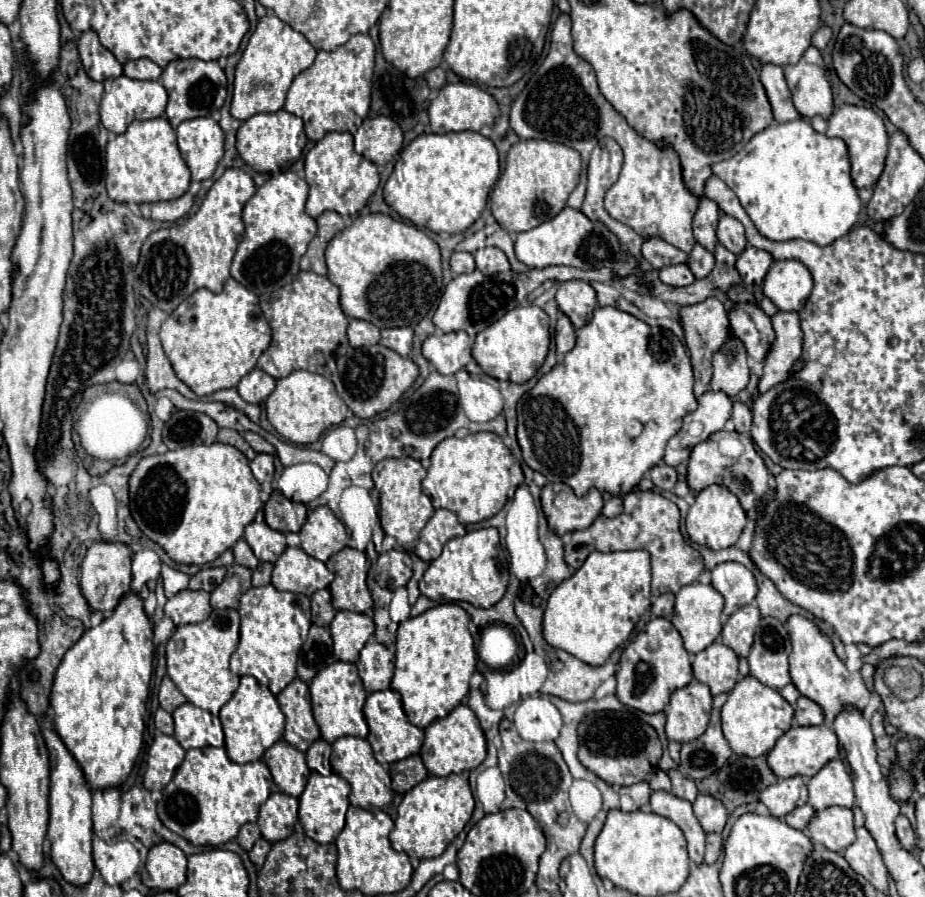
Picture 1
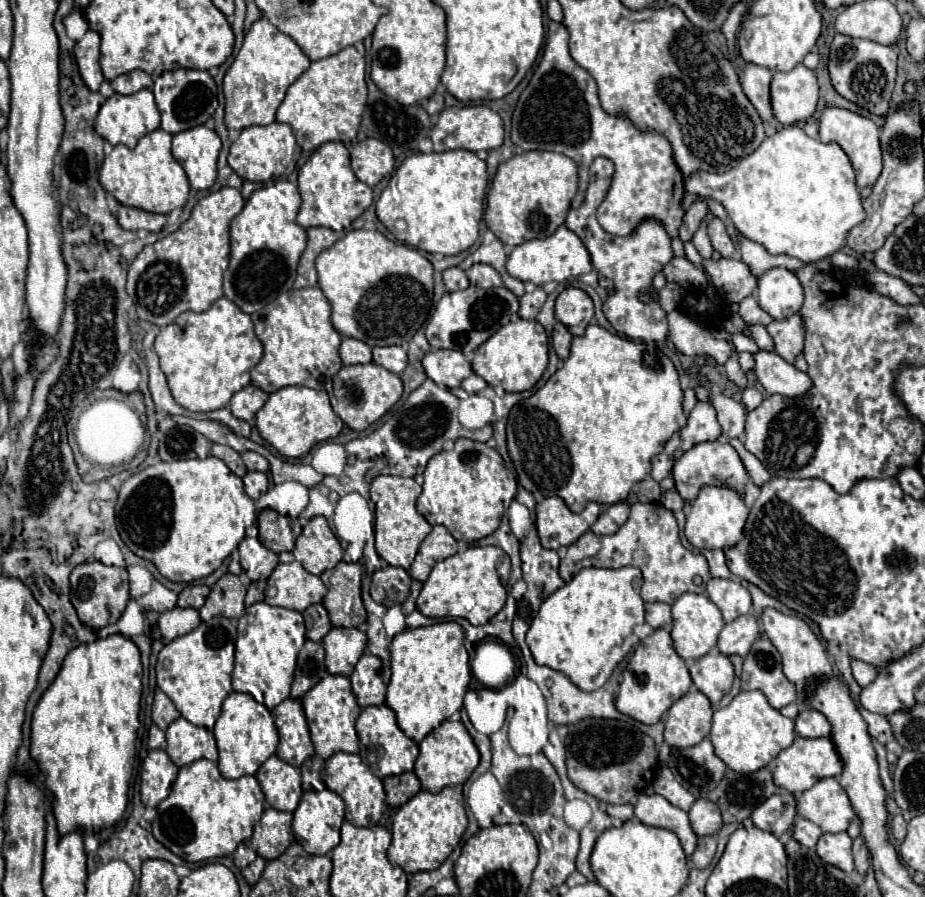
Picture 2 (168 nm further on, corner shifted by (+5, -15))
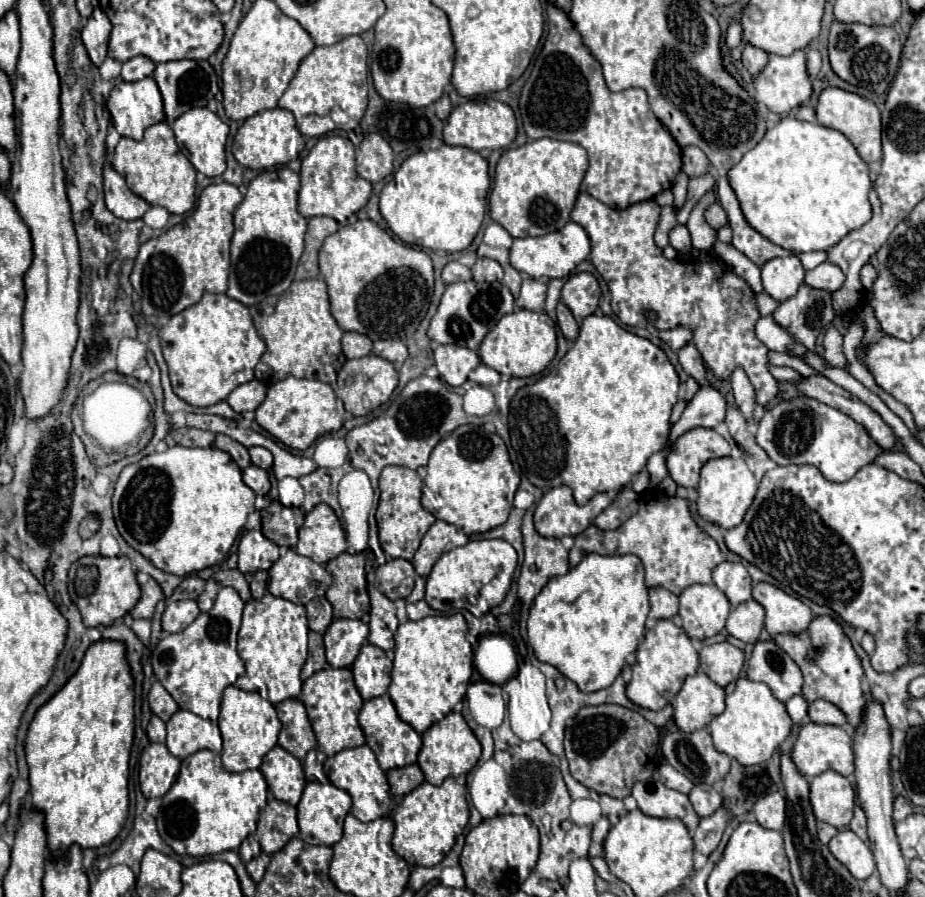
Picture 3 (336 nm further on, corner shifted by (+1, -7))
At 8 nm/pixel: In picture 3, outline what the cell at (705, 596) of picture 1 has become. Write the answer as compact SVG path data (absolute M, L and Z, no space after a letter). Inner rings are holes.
M692 584L680 594L682 628L692 640L706 640L724 630L730 602L714 584Z

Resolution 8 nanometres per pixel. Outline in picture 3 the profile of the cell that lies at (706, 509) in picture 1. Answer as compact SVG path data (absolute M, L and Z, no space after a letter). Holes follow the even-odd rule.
M728 456L728 458L710 460L702 468L702 474L700 474L696 510L706 522L712 522L720 528L734 528L742 522L746 510L750 508L754 494L756 494L756 488L758 488L758 484L742 458Z

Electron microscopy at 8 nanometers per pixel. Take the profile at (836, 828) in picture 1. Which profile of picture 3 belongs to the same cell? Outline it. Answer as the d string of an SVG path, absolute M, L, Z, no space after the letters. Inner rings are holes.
M840 830L830 840L828 848L852 872L856 880L866 880L876 870L870 848L852 830Z

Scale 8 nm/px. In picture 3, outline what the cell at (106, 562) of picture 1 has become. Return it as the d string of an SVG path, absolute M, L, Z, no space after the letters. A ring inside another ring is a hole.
M82 556L78 562L70 566L70 598L78 606L82 620L86 626L110 626L114 620L122 618L126 612L134 608L140 598L140 586L136 582L136 574L132 570L132 562L128 556Z

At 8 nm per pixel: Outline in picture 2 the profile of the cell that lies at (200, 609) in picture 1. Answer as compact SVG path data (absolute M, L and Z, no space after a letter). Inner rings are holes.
M172 608L168 612L164 612L158 620L158 630L162 634L162 638L166 638L168 642L192 632L194 628L200 626L200 614L194 608Z

